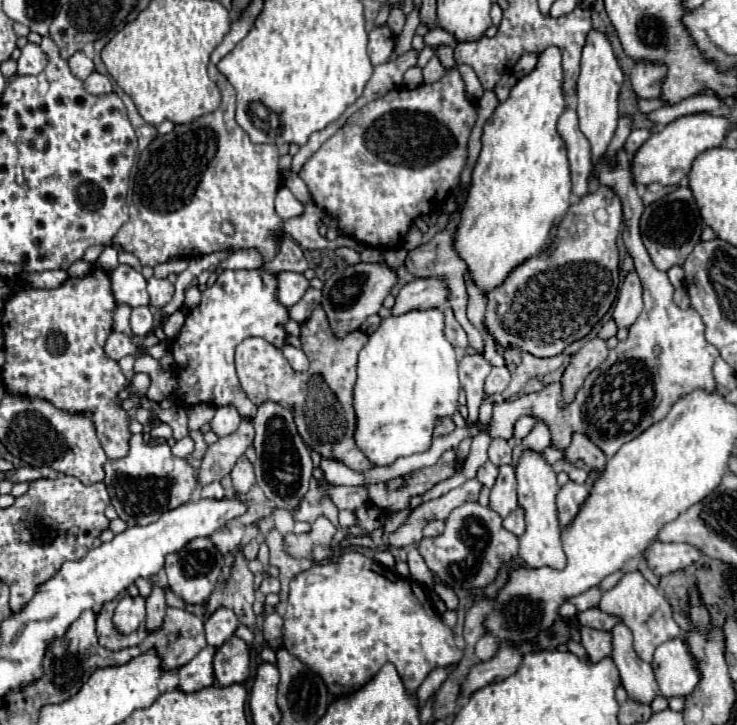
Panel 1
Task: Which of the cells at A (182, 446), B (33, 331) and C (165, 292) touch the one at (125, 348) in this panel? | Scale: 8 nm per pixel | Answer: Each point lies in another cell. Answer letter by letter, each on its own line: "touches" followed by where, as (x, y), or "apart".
A: apart
B: touches (105, 351)
C: apart

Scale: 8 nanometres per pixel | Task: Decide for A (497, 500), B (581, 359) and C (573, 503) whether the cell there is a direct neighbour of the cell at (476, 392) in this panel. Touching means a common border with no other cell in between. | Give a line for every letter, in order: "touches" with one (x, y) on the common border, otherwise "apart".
A: apart
B: apart
C: apart

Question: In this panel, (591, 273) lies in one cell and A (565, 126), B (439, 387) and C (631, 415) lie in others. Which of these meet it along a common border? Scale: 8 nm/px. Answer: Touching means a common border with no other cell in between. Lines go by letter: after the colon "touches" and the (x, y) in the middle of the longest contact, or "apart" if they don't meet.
A: touches (585, 195)
B: apart
C: touches (619, 200)

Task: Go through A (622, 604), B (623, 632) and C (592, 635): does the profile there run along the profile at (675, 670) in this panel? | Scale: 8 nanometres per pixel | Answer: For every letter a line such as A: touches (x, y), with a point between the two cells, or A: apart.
A: touches (664, 642)
B: touches (655, 677)
C: apart

